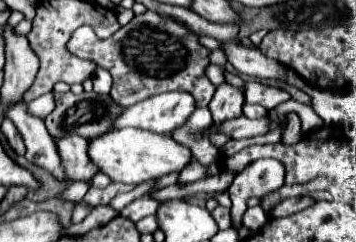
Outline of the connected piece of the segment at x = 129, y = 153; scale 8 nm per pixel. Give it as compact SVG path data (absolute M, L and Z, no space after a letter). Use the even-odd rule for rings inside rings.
M122 128L112 130L108 134L102 134L94 140L90 140L90 158L94 164L100 166L104 174L108 174L114 182L122 184L142 184L148 180L158 180L170 172L182 172L186 164L190 164L192 152L190 148L174 142L168 134L154 134L146 130L134 130L134 128Z

